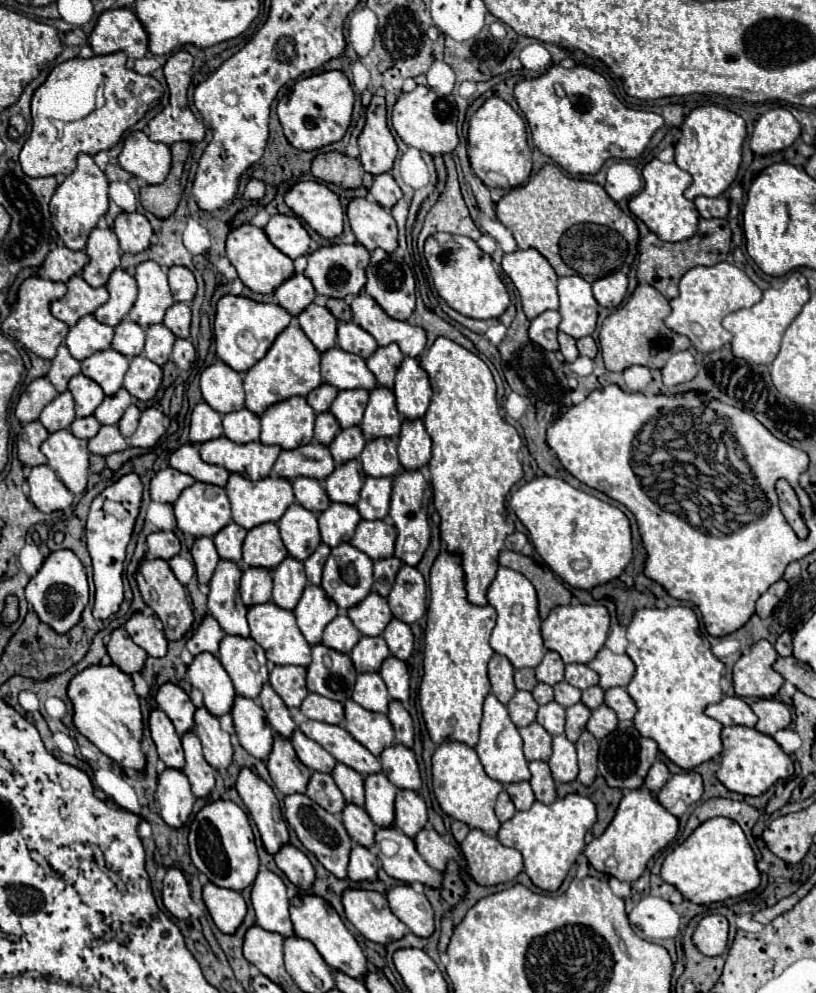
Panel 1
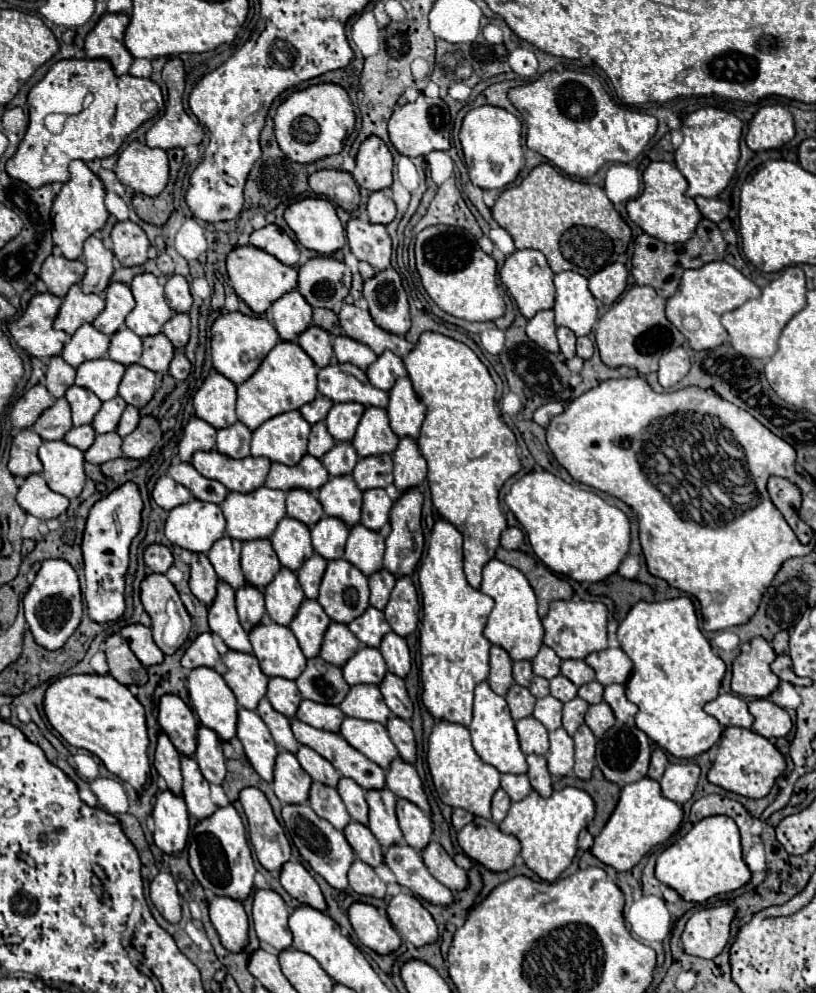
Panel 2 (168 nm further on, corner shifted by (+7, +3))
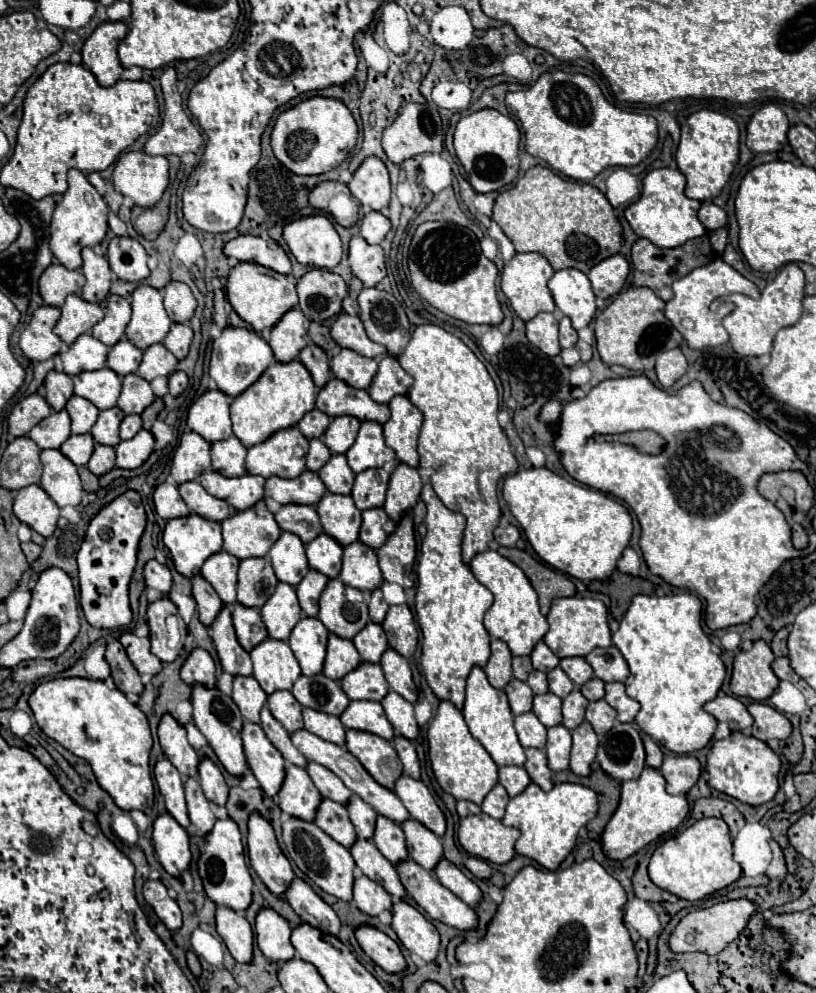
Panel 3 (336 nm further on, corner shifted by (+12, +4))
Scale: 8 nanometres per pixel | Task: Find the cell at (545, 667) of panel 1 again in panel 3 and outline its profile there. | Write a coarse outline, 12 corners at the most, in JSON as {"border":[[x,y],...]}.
{"border":[[540,641],[532,651],[532,665],[550,673],[560,659]]}

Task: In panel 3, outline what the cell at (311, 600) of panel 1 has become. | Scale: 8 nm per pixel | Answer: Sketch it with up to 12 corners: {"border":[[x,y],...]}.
{"border":[[300,619],[288,645],[302,675],[322,671],[328,629],[318,619]]}

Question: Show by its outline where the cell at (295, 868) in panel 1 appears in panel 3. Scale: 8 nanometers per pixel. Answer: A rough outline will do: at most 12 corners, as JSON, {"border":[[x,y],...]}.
{"border":[[294,879],[286,901],[314,929],[338,937],[340,919],[308,883]]}

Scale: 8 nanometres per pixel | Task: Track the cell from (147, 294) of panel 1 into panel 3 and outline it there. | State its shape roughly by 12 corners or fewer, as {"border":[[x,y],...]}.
{"border":[[162,291],[132,293],[126,337],[138,349],[162,343],[170,317]]}

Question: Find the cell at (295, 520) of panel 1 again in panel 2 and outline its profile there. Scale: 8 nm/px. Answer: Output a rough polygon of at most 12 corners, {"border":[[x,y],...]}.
{"border":[[285,516],[271,544],[293,572],[313,556],[309,528]]}

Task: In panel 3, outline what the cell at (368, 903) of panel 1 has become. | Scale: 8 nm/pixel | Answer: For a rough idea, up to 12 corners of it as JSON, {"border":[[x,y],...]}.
{"border":[[358,927],[362,951],[386,973],[408,965],[394,939],[374,927]]}

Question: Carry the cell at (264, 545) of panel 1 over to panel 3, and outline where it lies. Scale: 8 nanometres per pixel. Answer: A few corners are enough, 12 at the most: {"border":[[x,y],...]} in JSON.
{"border":[[244,559],[238,603],[260,609],[278,579],[270,559]]}

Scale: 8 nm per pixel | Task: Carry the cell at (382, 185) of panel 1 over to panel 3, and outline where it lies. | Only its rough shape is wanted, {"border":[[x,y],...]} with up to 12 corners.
{"border":[[370,211],[362,219],[360,235],[378,245],[390,231],[390,221]]}

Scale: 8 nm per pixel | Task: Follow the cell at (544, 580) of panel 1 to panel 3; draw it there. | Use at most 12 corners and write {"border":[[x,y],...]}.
{"border":[[498,547],[528,575],[546,615],[556,597],[576,593],[570,578],[522,549]]}

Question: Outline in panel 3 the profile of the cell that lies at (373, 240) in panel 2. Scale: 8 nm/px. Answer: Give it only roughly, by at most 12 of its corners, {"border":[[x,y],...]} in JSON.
{"border":[[352,237],[348,261],[364,287],[386,277],[382,247]]}

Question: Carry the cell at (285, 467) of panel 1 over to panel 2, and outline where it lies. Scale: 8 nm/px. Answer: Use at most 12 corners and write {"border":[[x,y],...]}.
{"border":[[305,454],[295,466],[273,462],[265,486],[317,490],[329,474]]}

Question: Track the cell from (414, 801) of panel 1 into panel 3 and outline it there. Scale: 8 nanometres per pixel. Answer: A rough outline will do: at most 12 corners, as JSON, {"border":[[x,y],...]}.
{"border":[[414,819],[404,823],[410,859],[432,871],[442,841]]}

